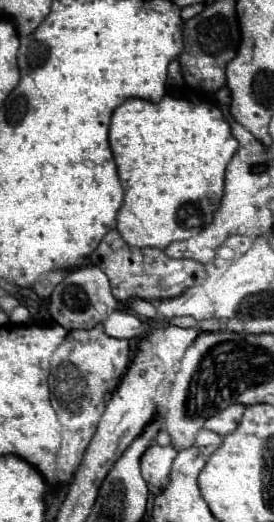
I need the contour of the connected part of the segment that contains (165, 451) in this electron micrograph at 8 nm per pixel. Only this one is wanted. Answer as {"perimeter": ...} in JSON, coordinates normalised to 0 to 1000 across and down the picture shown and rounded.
{"perimeter":[[[551,849],[507,887],[515,887],[515,910],[536,925],[551,929],[602,929],[617,921],[617,902],[624,902],[624,883],[639,875],[646,860],[631,852],[617,856],[595,856],[580,849]]]}

